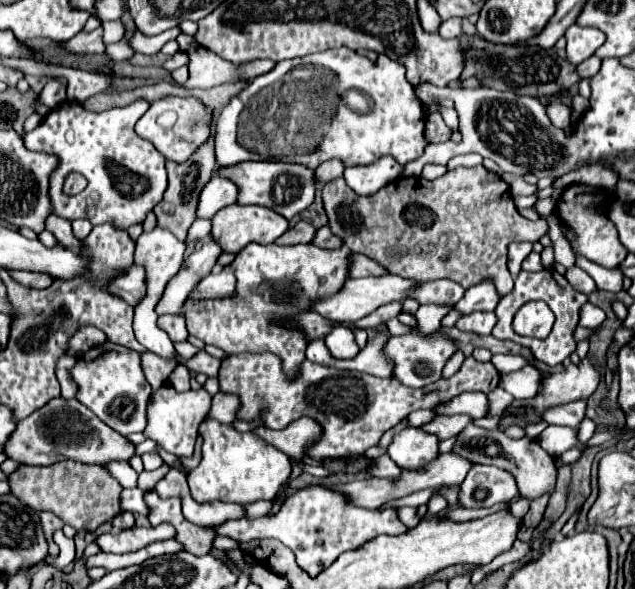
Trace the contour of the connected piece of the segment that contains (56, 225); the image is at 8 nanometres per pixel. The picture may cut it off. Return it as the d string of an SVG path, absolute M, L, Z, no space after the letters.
M51 215L47 219L47 229L55 233L55 237L59 239L59 243L67 249L73 249L73 251L79 251L83 249L83 241L77 239L73 235L73 229L71 229L71 221L65 221L63 217L57 217L57 215Z

